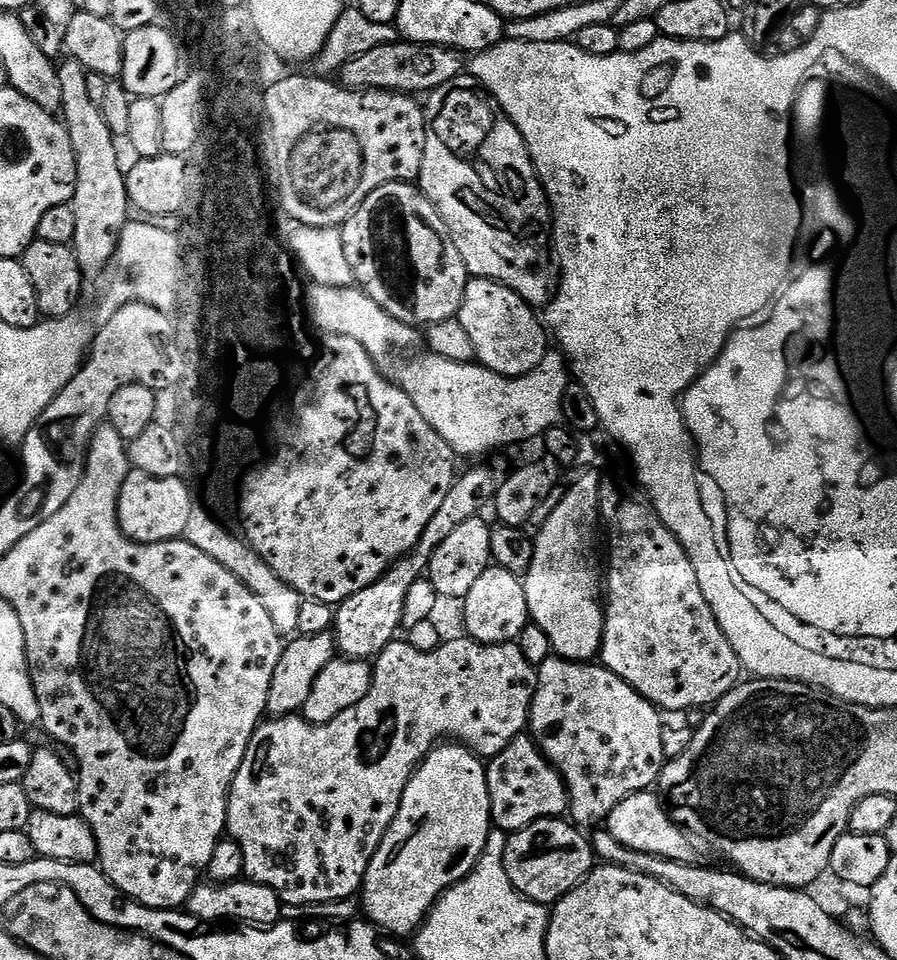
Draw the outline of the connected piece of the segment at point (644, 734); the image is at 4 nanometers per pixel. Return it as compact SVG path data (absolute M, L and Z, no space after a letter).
M553 654L548 657L546 662L538 665L536 693L532 699L532 713L528 715L530 735L539 744L540 751L552 763L556 773L561 776L565 786L568 788L568 812L570 813L571 823L584 830L589 830L588 828L592 827L592 829L595 829L607 821L608 815L612 813L614 806L618 806L618 802L622 802L639 792L649 791L659 781L660 772L664 769L666 763L666 755L664 756L664 728L660 725L659 715L661 716L661 713L656 705L651 704L642 694L638 694L622 678L618 678L618 674L614 674L610 669L601 666L599 663L563 660L560 656Z

